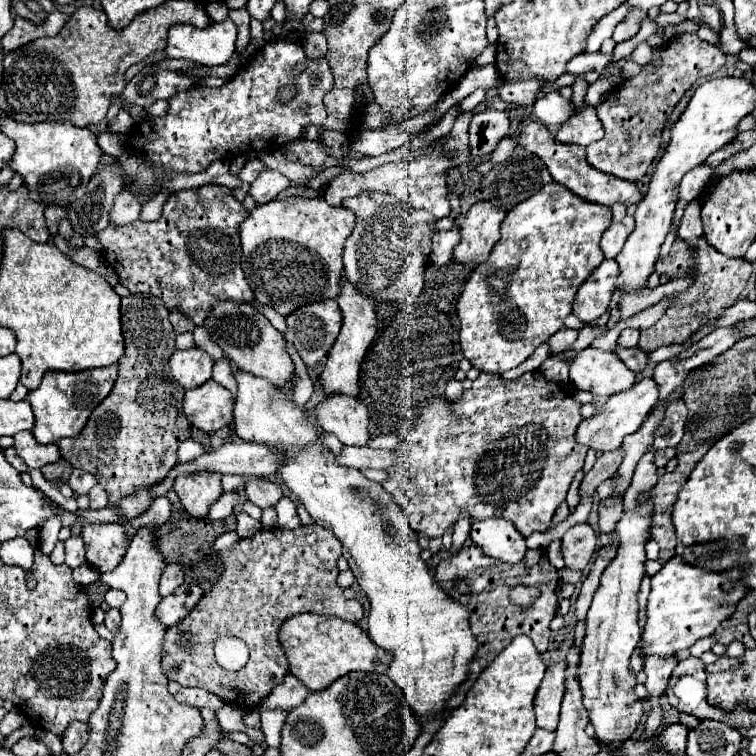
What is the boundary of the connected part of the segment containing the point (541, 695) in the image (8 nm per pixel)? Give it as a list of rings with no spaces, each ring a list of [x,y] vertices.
[[[566,660],[548,666],[540,690],[534,698],[536,726],[546,730],[556,730],[562,696],[566,692]]]

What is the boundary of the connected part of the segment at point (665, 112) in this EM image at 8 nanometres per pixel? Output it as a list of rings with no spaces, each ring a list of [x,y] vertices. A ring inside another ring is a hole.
[[[680,32],[664,46],[662,64],[646,64],[638,76],[620,82],[596,106],[606,136],[586,146],[586,160],[604,174],[630,182],[642,180],[650,164],[658,156],[662,144],[662,130],[680,98],[698,78],[718,72],[724,64],[726,54],[718,46],[700,40],[696,34]]]

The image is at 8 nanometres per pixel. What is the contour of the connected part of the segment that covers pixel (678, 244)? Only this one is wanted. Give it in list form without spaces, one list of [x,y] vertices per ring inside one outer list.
[[[676,238],[670,254],[664,260],[658,260],[656,264],[656,272],[666,274],[666,276],[680,276],[686,274],[690,270],[690,264],[696,264],[696,280],[694,284],[676,294],[672,306],[666,310],[666,314],[656,322],[656,326],[646,328],[640,332],[640,348],[644,352],[652,352],[660,346],[668,346],[668,344],[682,344],[686,342],[694,332],[700,330],[700,326],[718,320],[726,308],[730,308],[742,294],[750,274],[752,274],[752,264],[748,264],[744,258],[730,258],[720,254],[718,250],[714,250],[704,238],[700,238],[698,248],[690,248],[684,240]]]

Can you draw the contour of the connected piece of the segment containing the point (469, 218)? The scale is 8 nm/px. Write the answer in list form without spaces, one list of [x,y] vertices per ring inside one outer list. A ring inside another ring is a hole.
[[[490,202],[474,204],[460,226],[460,244],[452,252],[452,260],[468,266],[484,264],[490,250],[500,240],[500,224],[504,216],[506,214]]]

